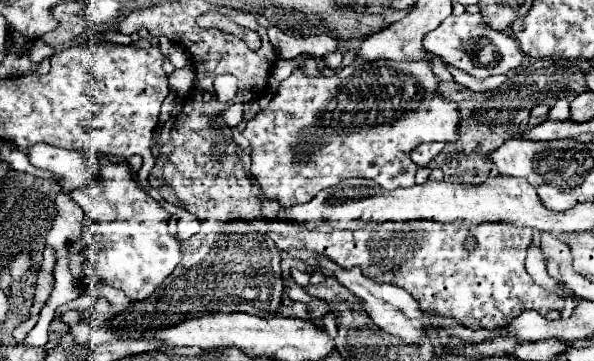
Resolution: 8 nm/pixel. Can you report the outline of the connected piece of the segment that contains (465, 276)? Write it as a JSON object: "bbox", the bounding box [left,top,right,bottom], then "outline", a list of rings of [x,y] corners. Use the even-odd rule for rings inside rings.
{"bbox":[264,220,566,330],"outline":[[[274,220],[264,222],[264,228],[278,250],[292,254],[304,252],[300,254],[300,262],[308,266],[308,272],[312,272],[312,266],[316,264],[316,254],[330,258],[346,270],[358,266],[368,278],[410,292],[424,312],[456,318],[472,330],[502,328],[524,310],[536,310],[542,316],[550,310],[564,310],[562,294],[566,292],[544,290],[526,272],[526,250],[532,244],[532,230],[528,228],[512,224],[478,224],[473,230],[473,225],[466,226],[462,222],[437,222],[435,228],[396,232],[392,222],[380,222],[352,232],[320,224],[314,230],[304,228],[304,240],[300,240],[296,224]],[[468,236],[476,240],[476,248],[472,250],[466,250]]]}

